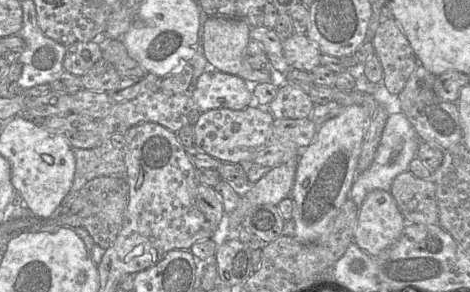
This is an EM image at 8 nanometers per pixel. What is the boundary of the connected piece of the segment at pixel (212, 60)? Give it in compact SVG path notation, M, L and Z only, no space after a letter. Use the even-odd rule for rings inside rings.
M208 16L203 28L204 54L211 66L216 70L235 74L247 82L271 82L270 73L254 70L245 58L247 45L250 41L251 27L242 18L228 18L222 16Z

